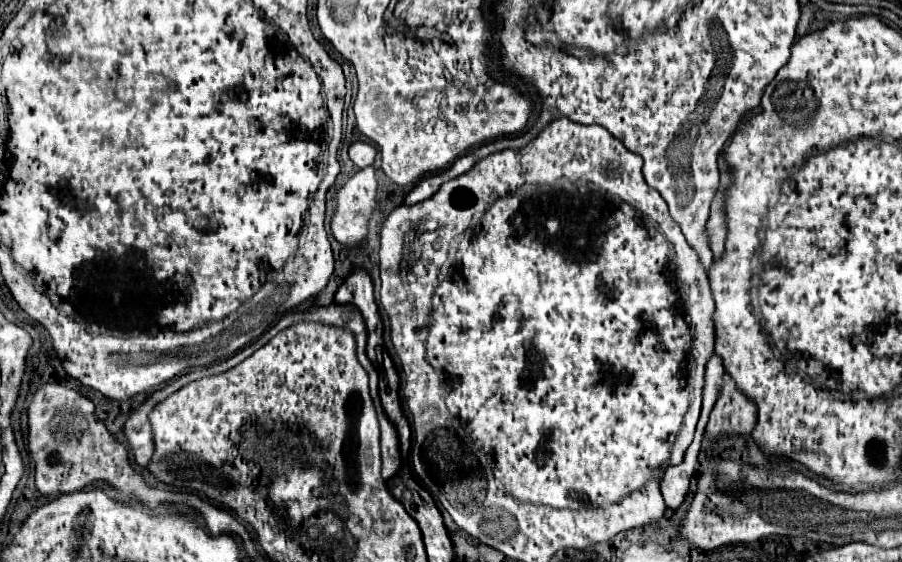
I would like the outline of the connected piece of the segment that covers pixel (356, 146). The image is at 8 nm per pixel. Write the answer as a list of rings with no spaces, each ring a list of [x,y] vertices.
[[[357,141],[357,143],[353,143],[349,147],[349,157],[359,169],[373,165],[375,155],[377,155],[377,149],[373,145],[369,145],[369,143],[363,143],[363,141]]]

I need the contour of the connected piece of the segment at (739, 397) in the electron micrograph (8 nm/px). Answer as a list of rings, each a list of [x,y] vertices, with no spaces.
[[[723,373],[723,385],[719,391],[719,399],[709,415],[707,433],[711,439],[719,439],[721,435],[749,435],[755,427],[755,403],[749,397],[739,393],[735,381]]]

